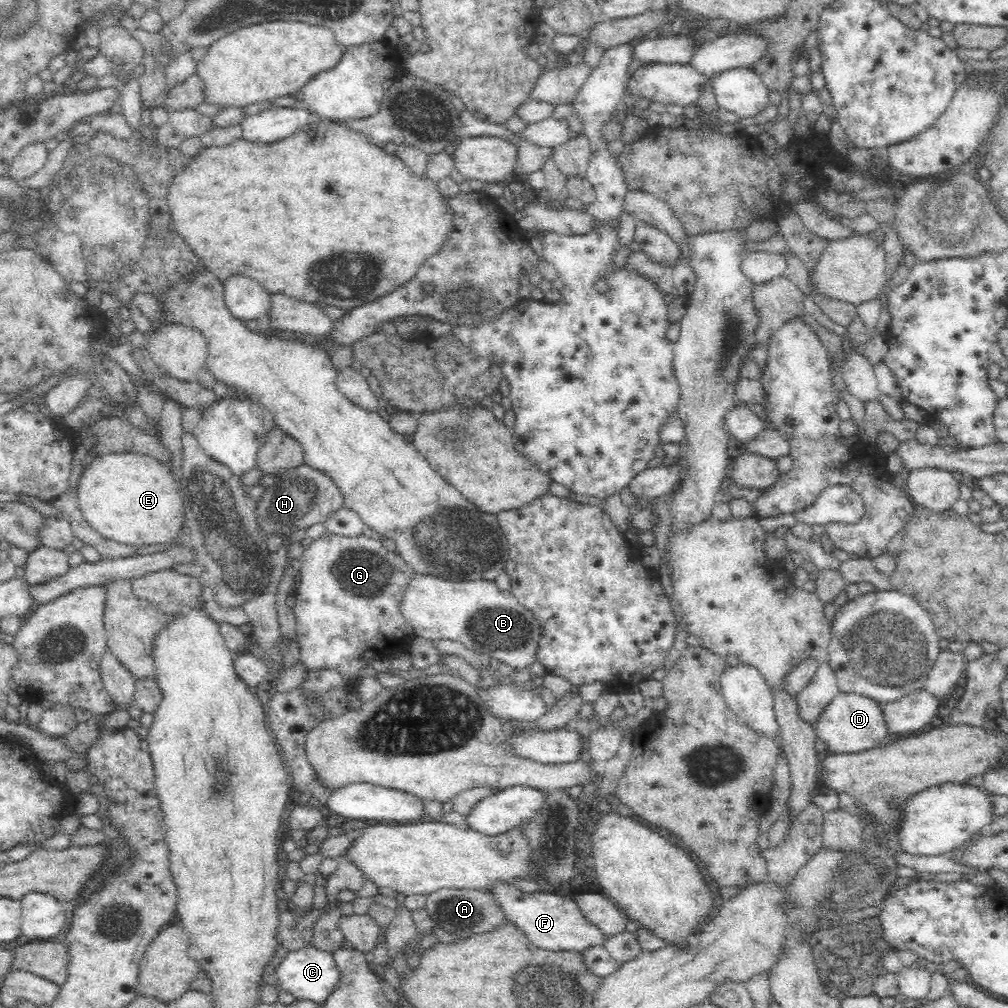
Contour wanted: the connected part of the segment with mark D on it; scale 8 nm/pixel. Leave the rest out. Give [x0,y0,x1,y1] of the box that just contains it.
[815,692,888,753]

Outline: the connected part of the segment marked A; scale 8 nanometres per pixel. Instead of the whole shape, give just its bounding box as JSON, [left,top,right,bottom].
[425,888,509,939]

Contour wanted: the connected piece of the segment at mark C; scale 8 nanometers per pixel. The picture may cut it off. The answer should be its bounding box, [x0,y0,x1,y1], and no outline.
[277,946,340,1003]

